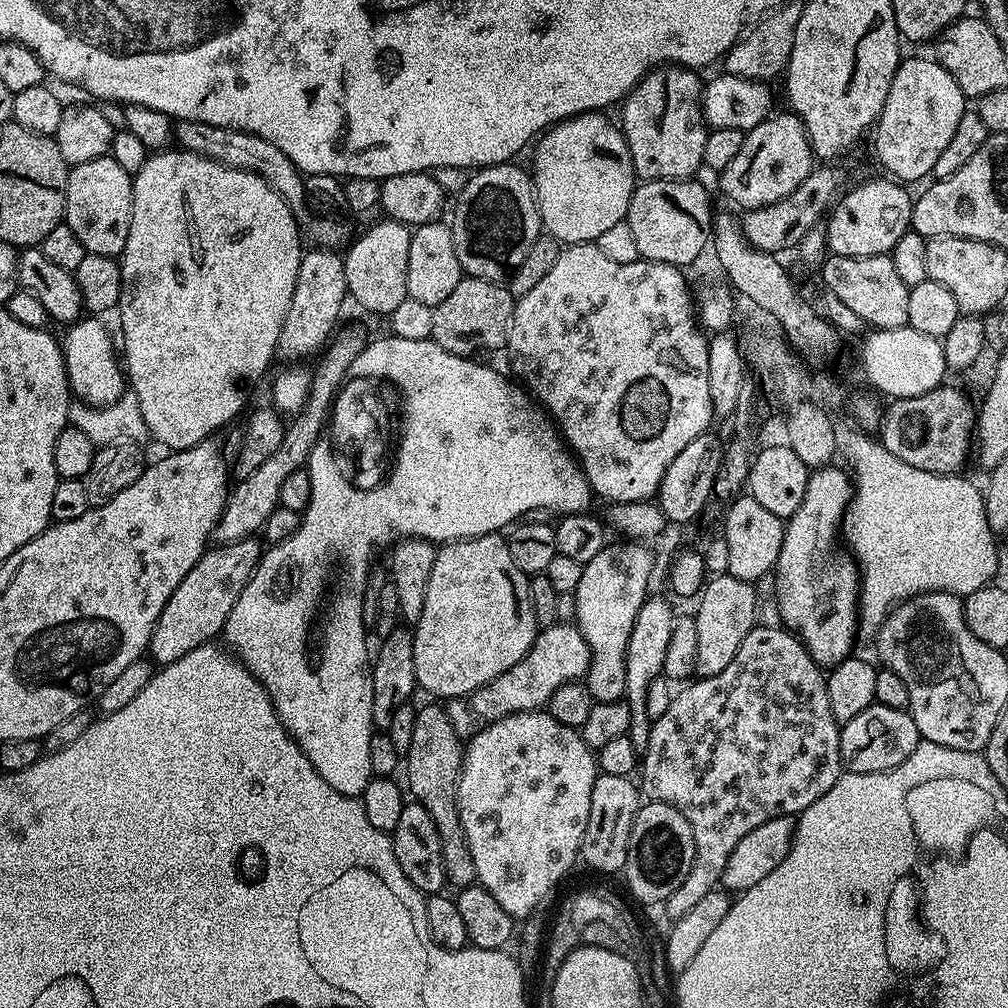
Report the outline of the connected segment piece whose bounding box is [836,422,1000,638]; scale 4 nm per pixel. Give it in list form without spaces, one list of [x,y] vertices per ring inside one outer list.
[[[842,422],[836,424],[836,446],[854,485],[852,501],[844,512],[842,540],[848,543],[847,551],[860,570],[858,632],[861,637],[875,637],[893,608],[912,596],[921,596],[923,592],[949,592],[963,598],[995,581],[992,579],[1000,564],[996,557],[997,537],[986,518],[983,491],[976,489],[964,474],[943,476],[918,470],[918,466],[894,458],[894,454],[869,433],[852,426],[847,428]]]

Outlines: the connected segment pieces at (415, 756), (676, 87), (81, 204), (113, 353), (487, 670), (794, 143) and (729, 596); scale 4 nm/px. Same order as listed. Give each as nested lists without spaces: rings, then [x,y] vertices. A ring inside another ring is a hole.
[[[428,702],[425,708],[422,706],[416,708],[416,717],[414,718],[414,734],[410,738],[410,750],[406,757],[406,768],[408,764],[408,788],[412,791],[411,799],[415,803],[426,806],[430,813],[430,818],[434,818],[434,826],[438,826],[438,838],[442,842],[442,862],[446,870],[446,881],[452,884],[456,890],[468,888],[477,883],[476,871],[474,870],[474,858],[470,858],[470,846],[466,846],[466,834],[462,830],[462,822],[458,814],[458,802],[456,801],[456,791],[458,790],[458,778],[464,765],[464,749],[462,737],[454,730],[450,722],[447,711],[440,708],[439,703]]]
[[[661,66],[653,68],[648,72],[640,83],[624,97],[622,101],[622,109],[624,108],[624,124],[622,123],[622,131],[624,133],[624,141],[628,143],[630,150],[630,158],[632,165],[636,171],[637,177],[641,181],[646,180],[691,180],[697,175],[696,171],[701,171],[704,163],[704,151],[706,150],[706,138],[709,134],[709,127],[704,122],[704,109],[702,107],[702,80],[699,80],[697,73],[691,68],[682,68],[679,66]]]
[[[111,154],[94,162],[71,165],[66,186],[64,220],[78,234],[85,252],[119,257],[130,234],[133,173],[122,170]]]
[[[81,318],[76,321],[75,324],[71,325],[67,329],[68,337],[63,337],[62,340],[62,351],[64,354],[64,365],[68,367],[68,386],[71,392],[71,395],[75,397],[77,401],[83,402],[93,408],[105,408],[107,404],[112,404],[119,396],[123,396],[126,391],[126,376],[125,373],[122,371],[122,364],[121,361],[118,359],[118,348],[112,345],[112,336],[110,333],[107,332],[106,329],[103,328],[102,325],[99,324],[99,319],[96,318],[88,318],[92,320],[87,320],[87,318]]]
[[[500,534],[477,536],[474,540],[454,540],[445,543],[437,551],[434,558],[434,570],[430,570],[430,582],[426,582],[426,602],[422,606],[422,614],[412,632],[416,682],[421,689],[425,688],[432,695],[429,697],[440,698],[436,696],[444,696],[445,701],[450,701],[470,696],[473,692],[478,692],[482,686],[486,686],[486,682],[494,682],[494,678],[498,678],[498,674],[506,674],[506,670],[510,670],[510,666],[518,666],[518,662],[522,662],[522,658],[530,650],[538,631],[534,610],[530,602],[528,581],[529,577],[525,576],[522,570],[518,570],[518,566],[514,566],[514,558],[510,558],[508,541]]]
[[[791,111],[773,114],[744,134],[742,150],[719,173],[720,188],[740,207],[740,210],[770,206],[786,194],[798,190],[812,173],[814,157],[812,141],[808,139],[803,122]]]
[[[730,575],[713,576],[705,583],[700,605],[694,609],[696,625],[698,626],[698,650],[696,651],[697,677],[722,674],[726,666],[738,654],[738,646],[742,646],[746,634],[758,624],[758,595],[751,583],[739,580]]]

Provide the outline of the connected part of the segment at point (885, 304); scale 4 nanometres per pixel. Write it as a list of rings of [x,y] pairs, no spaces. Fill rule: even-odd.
[[[891,255],[833,256],[823,261],[824,284],[832,291],[832,300],[846,306],[862,318],[869,329],[907,328],[910,294],[906,282],[898,275]]]

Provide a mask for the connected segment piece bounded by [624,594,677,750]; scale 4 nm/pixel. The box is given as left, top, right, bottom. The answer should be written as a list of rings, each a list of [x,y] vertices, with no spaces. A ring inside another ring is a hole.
[[[656,594],[649,595],[644,605],[638,610],[634,618],[634,626],[630,630],[630,642],[626,646],[626,690],[624,691],[626,703],[630,710],[630,730],[627,736],[636,749],[642,750],[648,745],[652,720],[648,716],[648,691],[652,683],[664,670],[666,662],[666,645],[670,642],[670,630],[674,628],[677,613],[672,612],[673,601],[663,600]]]

